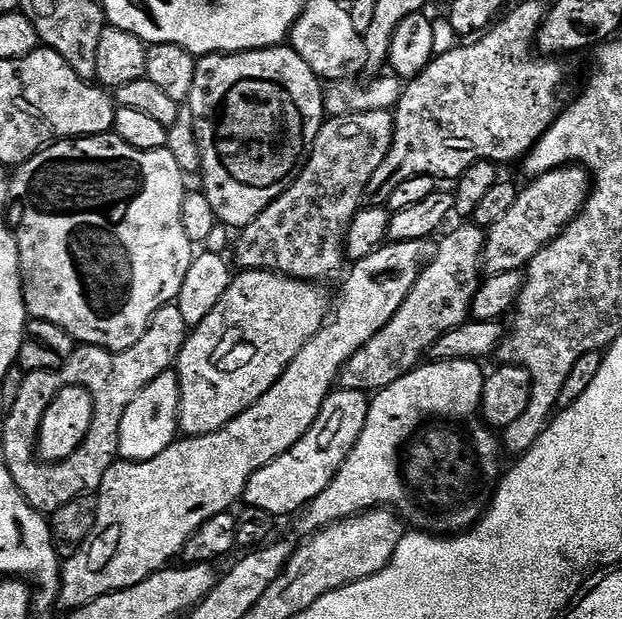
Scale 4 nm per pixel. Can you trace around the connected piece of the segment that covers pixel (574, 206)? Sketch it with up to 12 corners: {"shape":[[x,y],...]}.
{"shape":[[591,174],[534,177],[488,226],[490,274],[524,270],[585,207]]}

